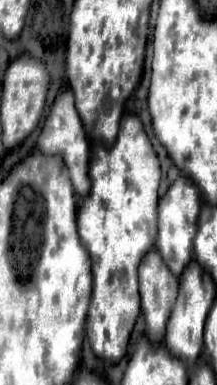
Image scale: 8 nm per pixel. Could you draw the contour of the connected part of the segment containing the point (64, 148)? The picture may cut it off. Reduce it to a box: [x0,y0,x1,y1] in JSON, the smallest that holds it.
[37,87,91,197]

